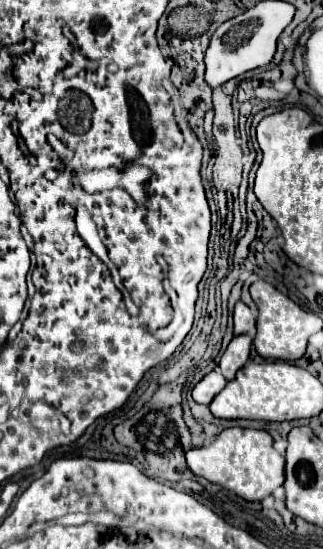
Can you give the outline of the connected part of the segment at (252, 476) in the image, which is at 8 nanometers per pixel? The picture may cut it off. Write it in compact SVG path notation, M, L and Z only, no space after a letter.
M227 428L209 446L187 450L187 466L195 476L225 486L249 502L267 498L285 482L285 458L273 448L273 438L267 432L253 428Z

